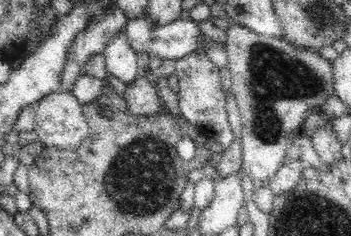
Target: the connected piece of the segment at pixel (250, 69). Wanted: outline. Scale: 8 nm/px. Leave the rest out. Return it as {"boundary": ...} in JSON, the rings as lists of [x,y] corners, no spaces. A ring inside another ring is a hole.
{"boundary":[[[230,22],[226,31],[225,51],[231,73],[233,93],[241,113],[243,144],[243,172],[254,183],[254,189],[269,186],[269,180],[284,163],[289,141],[304,130],[312,107],[322,107],[328,95],[335,94],[333,86],[333,64],[320,51],[298,48],[286,39],[266,37]]]}

